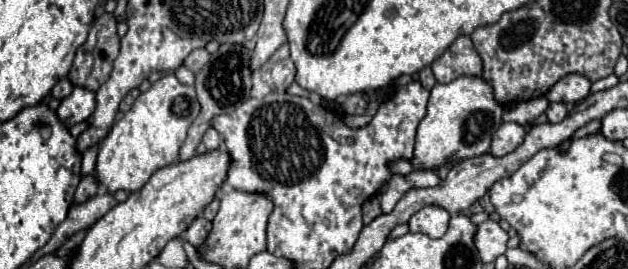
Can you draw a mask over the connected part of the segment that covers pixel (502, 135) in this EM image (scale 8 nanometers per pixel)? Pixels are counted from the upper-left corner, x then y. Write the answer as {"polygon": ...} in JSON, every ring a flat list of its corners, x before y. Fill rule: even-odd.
{"polygon":[[516,122,502,124,502,126,496,130,494,138,492,138,490,154,492,154,492,156,504,156,504,154,516,150,516,148,524,142,524,136,526,136,524,126,516,124]]}

